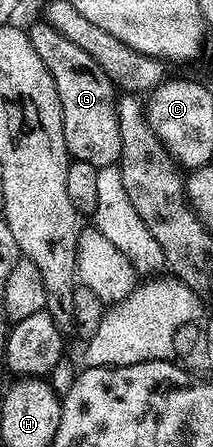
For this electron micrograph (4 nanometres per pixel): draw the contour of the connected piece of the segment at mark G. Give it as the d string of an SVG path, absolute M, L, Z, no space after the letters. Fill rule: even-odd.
M48 21L28 24L27 30L35 53L39 53L39 61L43 61L43 65L47 65L57 86L63 113L63 137L67 141L70 156L76 161L87 161L96 168L114 166L121 157L121 138L117 120L119 95L107 77L107 73L103 73L103 69L99 69L99 65L91 57L91 53L83 53L83 49L79 49L79 45L75 45L75 41L67 41L67 37L63 37L63 33L59 29L55 29Z

